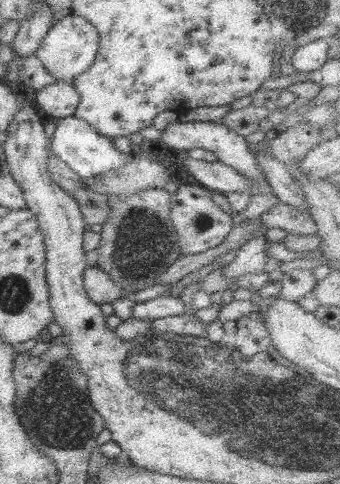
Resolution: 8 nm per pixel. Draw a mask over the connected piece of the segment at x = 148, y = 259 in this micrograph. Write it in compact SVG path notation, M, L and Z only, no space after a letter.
M154 188L132 195L111 195L109 199L111 211L108 220L102 224L102 244L93 253L95 266L106 272L114 283L136 293L153 286L154 279L182 256L181 239L170 218L172 194Z

